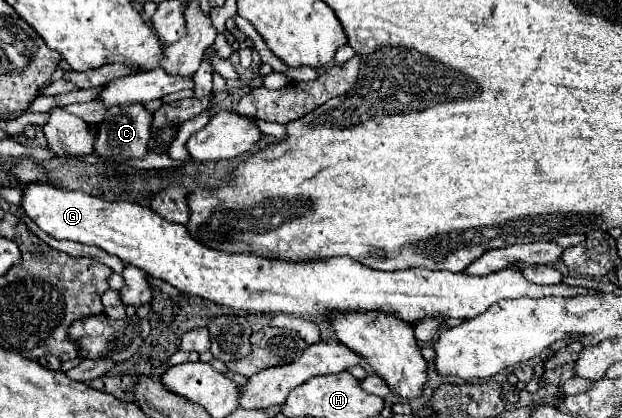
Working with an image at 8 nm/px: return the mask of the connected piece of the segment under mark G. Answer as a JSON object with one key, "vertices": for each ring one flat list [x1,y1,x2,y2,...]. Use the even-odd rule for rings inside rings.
{"vertices":[[32,182,22,186,24,198,22,198,22,210,38,224,40,230,50,234,56,240,74,240,82,244,100,246,112,256,118,256,122,262,132,264,146,274,154,278,162,278,176,286,182,292,190,292,192,296,200,296,206,300,212,300,216,304,224,304,230,308,246,310,246,312,260,312,260,314,296,314,296,316,330,316,336,312,384,312,394,314,396,318,414,324,428,316,444,316,444,318,460,318,468,320,482,312,486,312,488,306,496,304,504,298,540,298,540,296,584,296,584,294,596,294,598,290,586,288,586,286,568,286,568,284,552,284,552,286,540,286,534,282,528,282,522,272,516,268,492,272,486,276,466,276,466,274,454,274,448,270,428,270,428,268,408,268,398,272,380,272,372,270,368,266,362,266,360,262,352,260,350,256,338,256,338,258,326,258,326,260,306,260,306,262,288,262,288,260,270,260,262,258,250,252,240,254,228,254,218,252,202,246,200,242,192,240,184,224,168,222,156,212,152,212,148,206,140,206,136,202,122,202,122,200,102,200,94,198,90,194,78,192,78,190,62,190,46,182]]}

